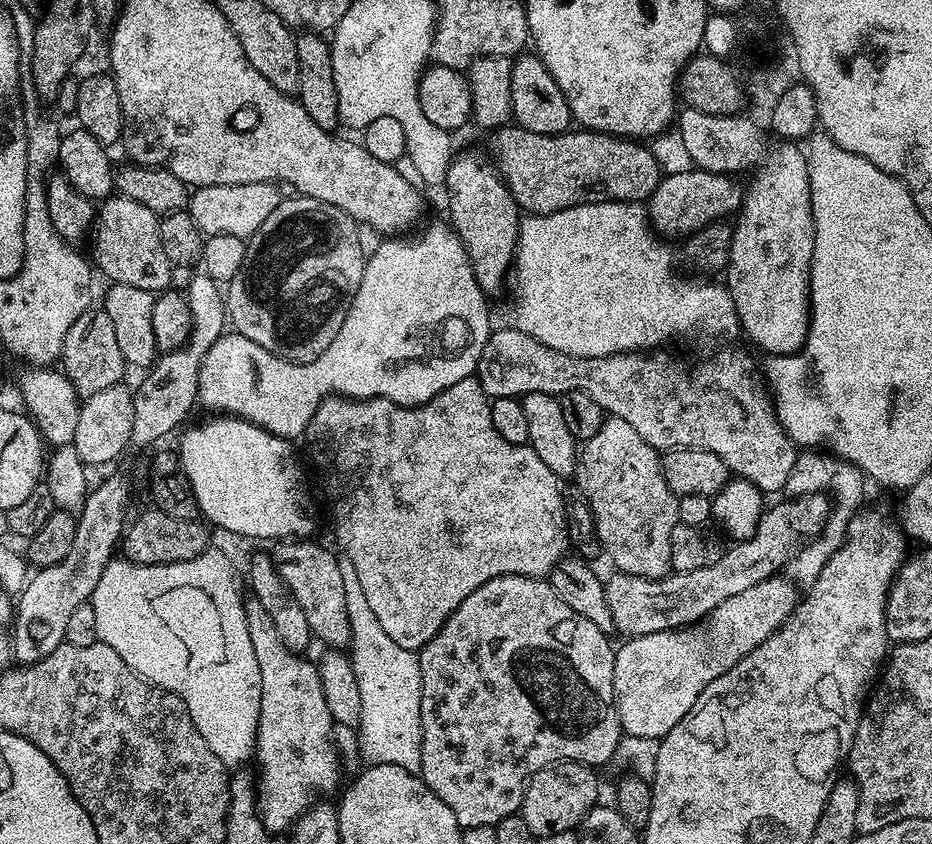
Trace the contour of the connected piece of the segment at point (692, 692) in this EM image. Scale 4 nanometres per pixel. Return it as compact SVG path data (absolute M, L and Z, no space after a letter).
M777 574L768 580L758 582L758 586L750 586L750 590L742 590L742 594L734 594L734 598L726 598L722 606L718 606L699 624L686 628L677 628L671 632L646 634L625 639L624 645L616 648L614 662L614 698L616 713L620 719L621 729L629 736L661 741L686 714L690 714L690 706L698 702L698 694L714 682L726 670L730 670L750 650L758 650L766 638L770 638L786 621L792 617L798 603L797 585L783 575Z

